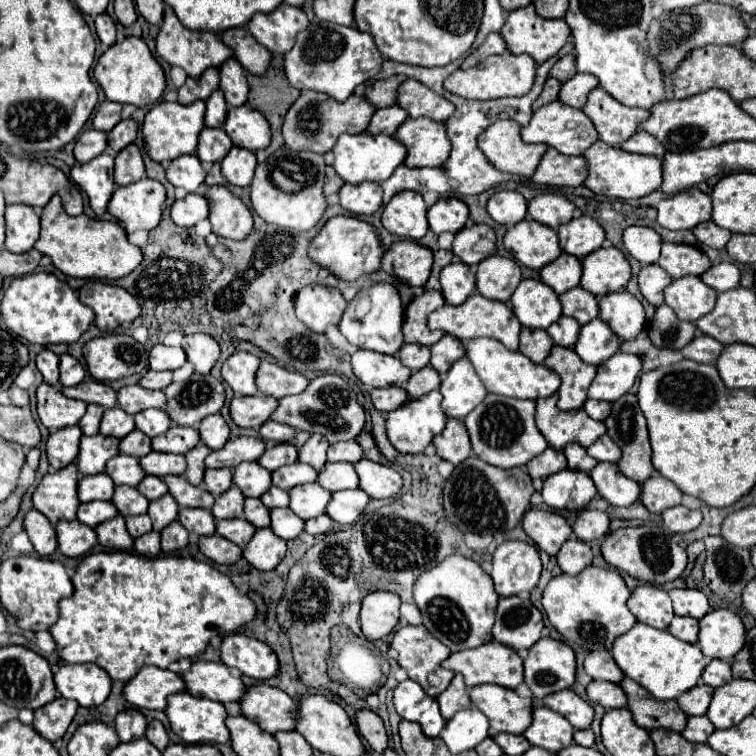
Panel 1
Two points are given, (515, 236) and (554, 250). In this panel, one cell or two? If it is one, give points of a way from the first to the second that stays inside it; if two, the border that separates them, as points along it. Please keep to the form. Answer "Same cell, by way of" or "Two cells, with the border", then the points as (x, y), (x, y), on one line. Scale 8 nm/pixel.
Same cell, by way of (535, 242)

